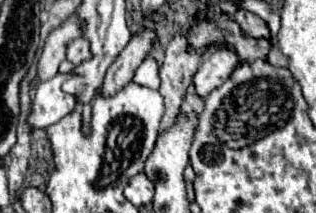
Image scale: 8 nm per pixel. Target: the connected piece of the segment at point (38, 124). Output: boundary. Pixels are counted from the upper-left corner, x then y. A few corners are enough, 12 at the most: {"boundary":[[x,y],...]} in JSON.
{"boundary":[[57,73],[37,85],[29,123],[45,129],[77,107],[63,93],[69,75]]}

